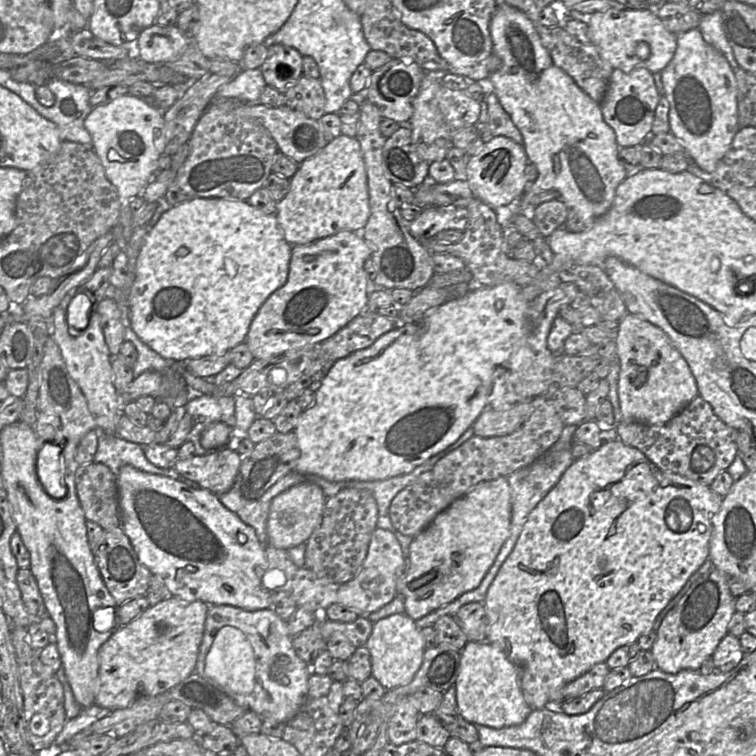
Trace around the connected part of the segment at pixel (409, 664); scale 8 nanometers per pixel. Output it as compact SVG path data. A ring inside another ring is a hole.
M393 614L373 623L365 647L371 654L372 676L391 690L410 683L422 665L425 644L421 629L407 614Z

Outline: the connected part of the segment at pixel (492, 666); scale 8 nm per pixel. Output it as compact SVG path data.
M468 641L461 650L455 688L458 713L475 725L494 729L520 725L533 710L525 701L519 668L497 645L488 641Z

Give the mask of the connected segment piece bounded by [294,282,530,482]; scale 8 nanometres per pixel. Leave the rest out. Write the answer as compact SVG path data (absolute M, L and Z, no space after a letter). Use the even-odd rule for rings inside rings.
M507 282L493 287L477 286L464 296L451 299L432 309L419 320L398 326L383 334L370 347L355 351L337 360L325 378L317 384L314 403L302 412L294 429L301 452L295 471L317 475L331 482L385 480L412 472L417 466L455 443L488 407L488 397L496 367L504 364L510 358L510 354L514 351L514 345L527 335L529 303L522 294L522 287L515 283Z

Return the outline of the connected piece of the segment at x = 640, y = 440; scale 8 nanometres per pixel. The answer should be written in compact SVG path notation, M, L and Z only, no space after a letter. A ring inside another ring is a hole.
M699 395L663 425L621 422L616 430L623 444L640 450L662 471L679 474L708 487L738 455L737 430L725 424Z

